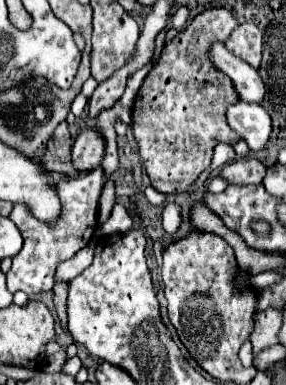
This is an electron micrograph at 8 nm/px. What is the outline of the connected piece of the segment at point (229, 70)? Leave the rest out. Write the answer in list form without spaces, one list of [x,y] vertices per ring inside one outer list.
[[[217,42],[211,46],[211,60],[215,62],[215,66],[219,70],[223,70],[235,82],[237,92],[245,102],[261,104],[265,100],[267,88],[265,88],[261,76],[257,74],[257,70],[251,68],[241,58],[235,58],[223,44]]]

